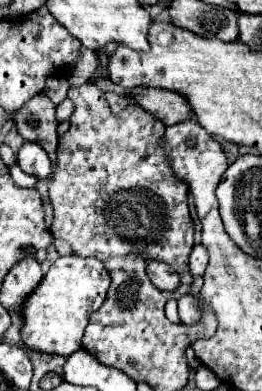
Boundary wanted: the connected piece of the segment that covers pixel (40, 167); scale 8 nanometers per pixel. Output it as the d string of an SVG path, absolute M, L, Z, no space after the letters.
M23 143L23 147L17 153L17 163L25 173L35 175L37 179L45 179L53 173L47 153L35 143Z

